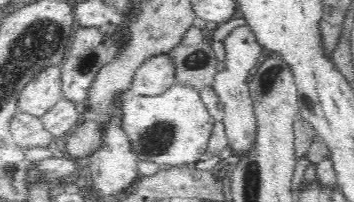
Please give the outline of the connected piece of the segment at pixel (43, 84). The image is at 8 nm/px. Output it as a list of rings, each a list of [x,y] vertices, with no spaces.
[[[44,68],[19,90],[16,110],[41,117],[62,96],[60,68]]]

